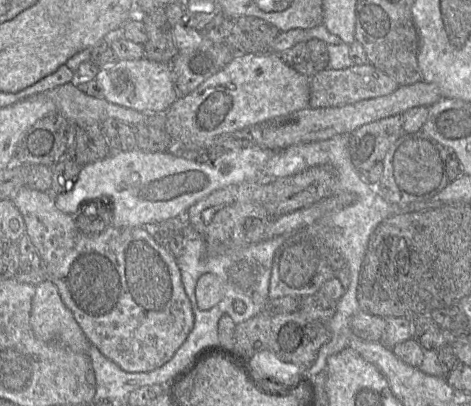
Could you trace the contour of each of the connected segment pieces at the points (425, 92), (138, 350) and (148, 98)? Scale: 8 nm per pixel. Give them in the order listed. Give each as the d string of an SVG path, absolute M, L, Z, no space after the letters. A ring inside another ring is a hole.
M421 80L411 85L399 86L394 92L385 96L361 100L339 107L307 107L243 130L248 131L248 141L251 145L273 151L283 150L297 144L322 141L337 135L350 134L365 124L403 114L415 107L429 107L441 98L442 94L435 84Z
M26 185L11 200L24 219L25 234L37 249L47 279L57 287L61 300L72 312L91 345L126 372L149 372L168 362L194 326L194 313L182 284L181 272L168 248L159 245L143 227L109 226L101 233L85 234L77 226L77 215L60 211L51 193Z
M146 57L117 60L109 67L100 68L96 80L102 86L105 100L141 113L163 113L179 97L173 83L171 64L152 61Z

